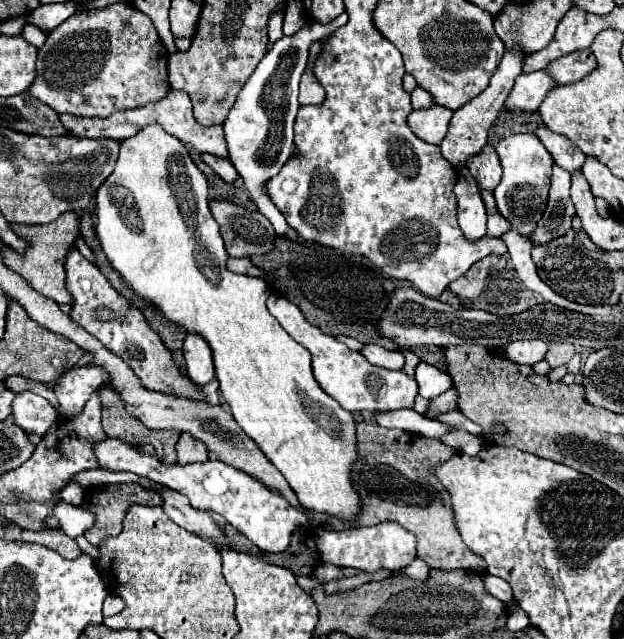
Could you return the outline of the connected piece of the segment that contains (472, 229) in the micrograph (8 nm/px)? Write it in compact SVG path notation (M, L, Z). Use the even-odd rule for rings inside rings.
M460 168L460 178L454 188L458 198L458 224L466 240L476 242L486 236L486 208L482 206L480 188L470 178L466 168Z

